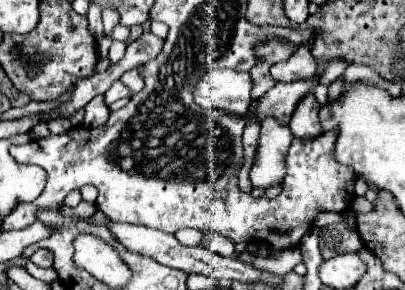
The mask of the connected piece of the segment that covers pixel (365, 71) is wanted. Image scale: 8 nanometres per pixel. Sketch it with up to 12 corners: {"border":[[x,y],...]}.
{"border":[[349,64],[345,86],[355,80],[371,84],[381,78],[373,66]]}

